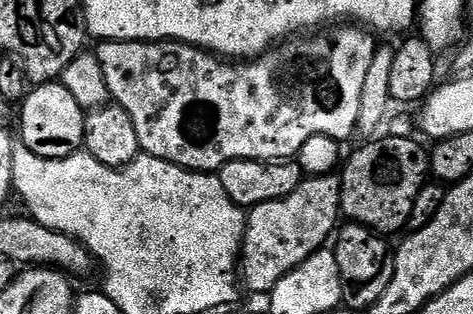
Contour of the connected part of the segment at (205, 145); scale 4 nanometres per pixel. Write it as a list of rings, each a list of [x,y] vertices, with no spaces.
[[[345,22],[340,26],[322,27],[312,34],[297,34],[286,38],[262,56],[249,58],[244,62],[230,62],[212,52],[206,52],[204,48],[197,48],[194,44],[181,44],[178,40],[103,40],[96,45],[95,51],[99,66],[103,66],[103,78],[107,78],[107,90],[112,103],[131,114],[142,153],[178,164],[180,168],[188,168],[191,172],[213,174],[232,160],[292,160],[313,136],[326,136],[338,142],[345,142],[349,135],[352,137],[357,130],[363,81],[367,78],[367,70],[371,70],[371,62],[379,47],[378,41],[375,42],[372,38],[374,39],[364,27]]]

